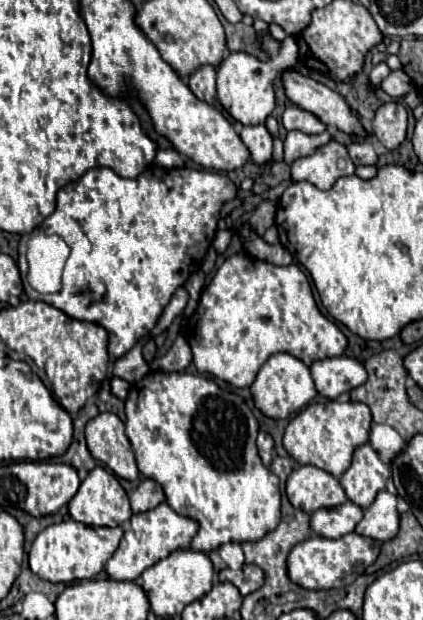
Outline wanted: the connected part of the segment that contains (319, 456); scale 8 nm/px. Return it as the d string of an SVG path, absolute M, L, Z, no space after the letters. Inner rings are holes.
M312 402L302 412L298 412L298 416L292 418L286 426L284 448L298 464L312 464L340 478L344 470L350 466L354 450L368 442L370 424L370 410L362 402Z

